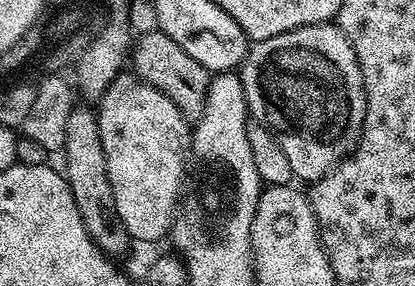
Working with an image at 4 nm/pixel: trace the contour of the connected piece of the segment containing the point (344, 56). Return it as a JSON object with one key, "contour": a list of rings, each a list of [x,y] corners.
{"contour":[[[335,23],[302,26],[274,38],[255,41],[238,69],[238,75],[251,119],[272,131],[273,138],[290,161],[290,170],[297,181],[321,180],[331,168],[356,151],[366,118],[366,90],[352,44]]]}

